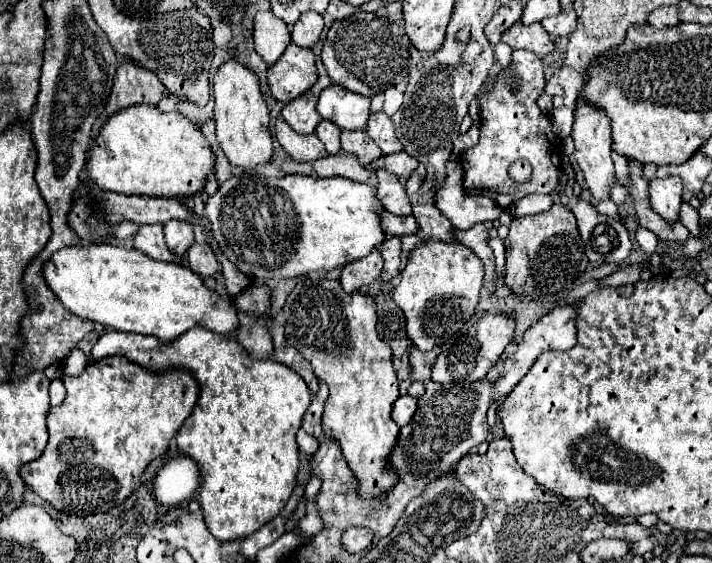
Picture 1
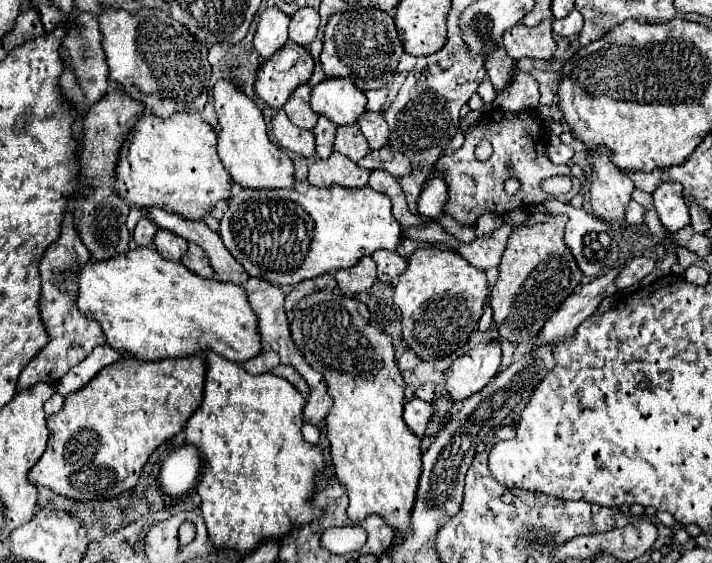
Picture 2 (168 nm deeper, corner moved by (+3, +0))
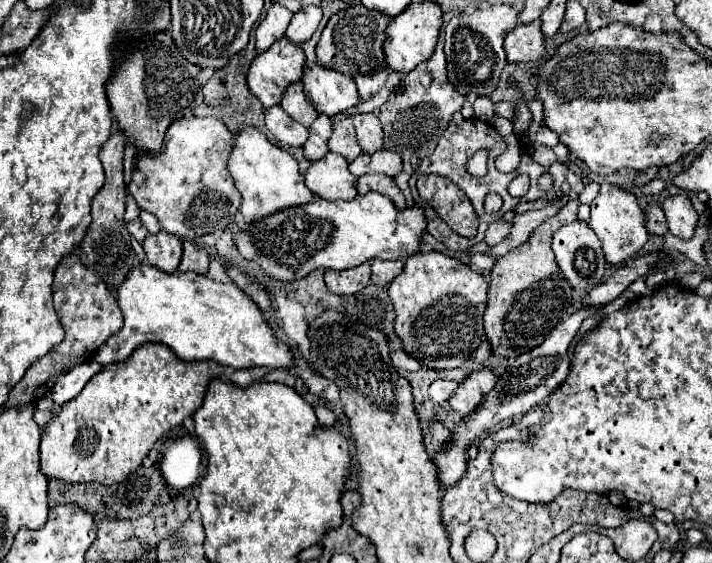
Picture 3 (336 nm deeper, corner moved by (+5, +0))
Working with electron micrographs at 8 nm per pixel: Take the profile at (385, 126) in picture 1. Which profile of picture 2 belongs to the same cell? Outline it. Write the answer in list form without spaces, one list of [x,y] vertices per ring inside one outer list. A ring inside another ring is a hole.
[[[364,111],[358,119],[358,125],[360,125],[364,137],[368,139],[370,149],[380,149],[380,147],[388,145],[388,123],[382,117],[382,113]]]

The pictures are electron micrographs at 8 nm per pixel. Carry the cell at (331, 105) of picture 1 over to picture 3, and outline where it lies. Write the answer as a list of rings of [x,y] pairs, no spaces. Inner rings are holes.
[[[314,65],[312,69],[306,67],[302,83],[306,99],[314,105],[318,113],[334,117],[360,103],[356,83],[340,71],[326,69],[320,65]]]

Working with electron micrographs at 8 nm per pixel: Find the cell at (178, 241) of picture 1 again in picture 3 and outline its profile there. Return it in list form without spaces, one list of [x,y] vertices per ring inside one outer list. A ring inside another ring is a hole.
[[[160,231],[158,235],[148,235],[144,239],[144,251],[146,251],[146,259],[166,271],[166,273],[174,273],[180,265],[182,259],[182,241],[166,231]]]

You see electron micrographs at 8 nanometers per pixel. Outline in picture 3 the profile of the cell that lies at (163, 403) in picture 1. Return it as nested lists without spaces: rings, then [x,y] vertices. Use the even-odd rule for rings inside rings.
[[[160,343],[142,345],[130,355],[128,361],[106,365],[98,375],[94,375],[94,379],[86,383],[82,395],[74,397],[70,403],[64,403],[60,407],[60,413],[44,425],[40,443],[42,473],[64,483],[122,483],[140,467],[142,459],[162,435],[182,425],[186,417],[194,415],[194,411],[204,401],[206,385],[210,383],[210,379],[222,375],[220,371],[224,371],[224,367],[214,361],[186,363]]]

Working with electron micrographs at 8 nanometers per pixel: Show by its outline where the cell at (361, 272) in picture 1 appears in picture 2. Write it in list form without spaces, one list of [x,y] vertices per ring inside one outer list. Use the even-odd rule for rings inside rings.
[[[362,257],[354,267],[336,271],[334,277],[344,295],[356,295],[370,289],[376,281],[376,263],[372,257]]]

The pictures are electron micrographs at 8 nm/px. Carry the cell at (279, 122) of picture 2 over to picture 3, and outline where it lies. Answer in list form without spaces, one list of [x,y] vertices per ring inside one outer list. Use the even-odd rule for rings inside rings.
[[[274,105],[266,111],[266,127],[268,131],[288,147],[302,147],[308,139],[308,129],[304,125],[298,125],[280,105]]]

